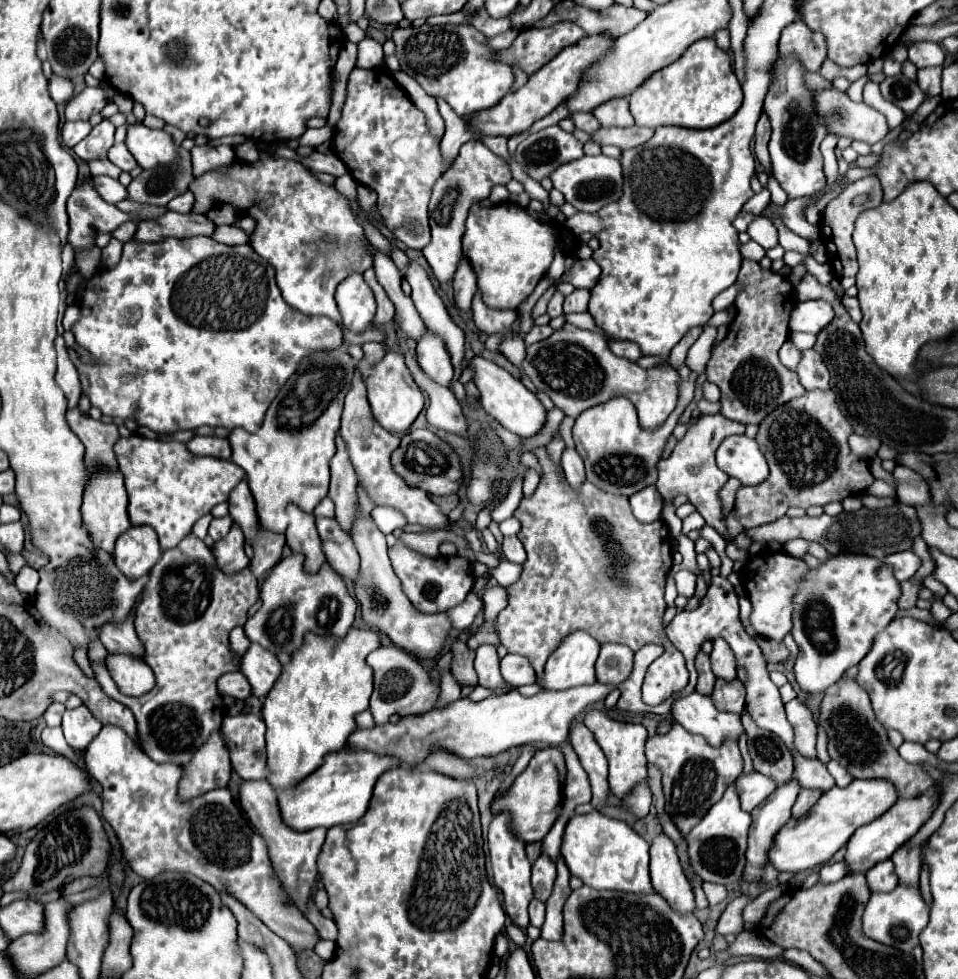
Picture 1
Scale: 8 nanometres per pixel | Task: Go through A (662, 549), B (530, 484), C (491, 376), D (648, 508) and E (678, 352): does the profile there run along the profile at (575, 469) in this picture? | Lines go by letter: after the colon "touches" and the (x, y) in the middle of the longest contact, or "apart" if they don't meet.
A: touches (569, 483)
B: apart
C: apart
D: apart
E: apart

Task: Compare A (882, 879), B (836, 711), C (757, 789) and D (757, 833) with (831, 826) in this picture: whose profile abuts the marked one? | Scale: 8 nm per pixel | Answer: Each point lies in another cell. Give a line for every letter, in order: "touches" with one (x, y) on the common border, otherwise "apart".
A: apart
B: touches (880, 779)
C: apart
D: touches (773, 839)

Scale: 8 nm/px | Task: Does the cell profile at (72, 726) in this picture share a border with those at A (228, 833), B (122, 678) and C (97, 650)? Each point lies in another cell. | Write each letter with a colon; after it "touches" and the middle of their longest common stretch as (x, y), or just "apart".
A: touches (92, 740)
B: apart
C: apart

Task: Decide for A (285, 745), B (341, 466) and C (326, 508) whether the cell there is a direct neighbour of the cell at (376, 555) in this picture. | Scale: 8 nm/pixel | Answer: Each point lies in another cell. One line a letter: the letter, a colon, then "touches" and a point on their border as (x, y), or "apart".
A: touches (374, 628)
B: touches (354, 523)
C: apart

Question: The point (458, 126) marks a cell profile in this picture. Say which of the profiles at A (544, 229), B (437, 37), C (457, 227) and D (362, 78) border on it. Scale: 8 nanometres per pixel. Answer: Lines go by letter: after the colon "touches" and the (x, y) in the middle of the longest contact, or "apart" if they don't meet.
A: apart
B: touches (450, 106)
C: touches (459, 149)
D: touches (441, 156)

